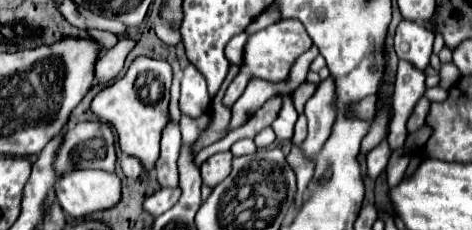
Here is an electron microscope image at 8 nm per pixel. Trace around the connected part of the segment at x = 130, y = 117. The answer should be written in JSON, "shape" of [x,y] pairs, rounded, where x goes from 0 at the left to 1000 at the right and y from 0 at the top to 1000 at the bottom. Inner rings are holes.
{"shape":[[[290,248],[269,317],[244,343],[235,370],[214,387],[193,439],[193,491],[201,491],[218,535],[244,552],[252,596],[252,639],[265,674],[299,691],[299,717],[324,743],[337,683],[341,570],[358,526],[358,378],[362,378],[362,291],[354,265],[333,265],[316,248]]]}

